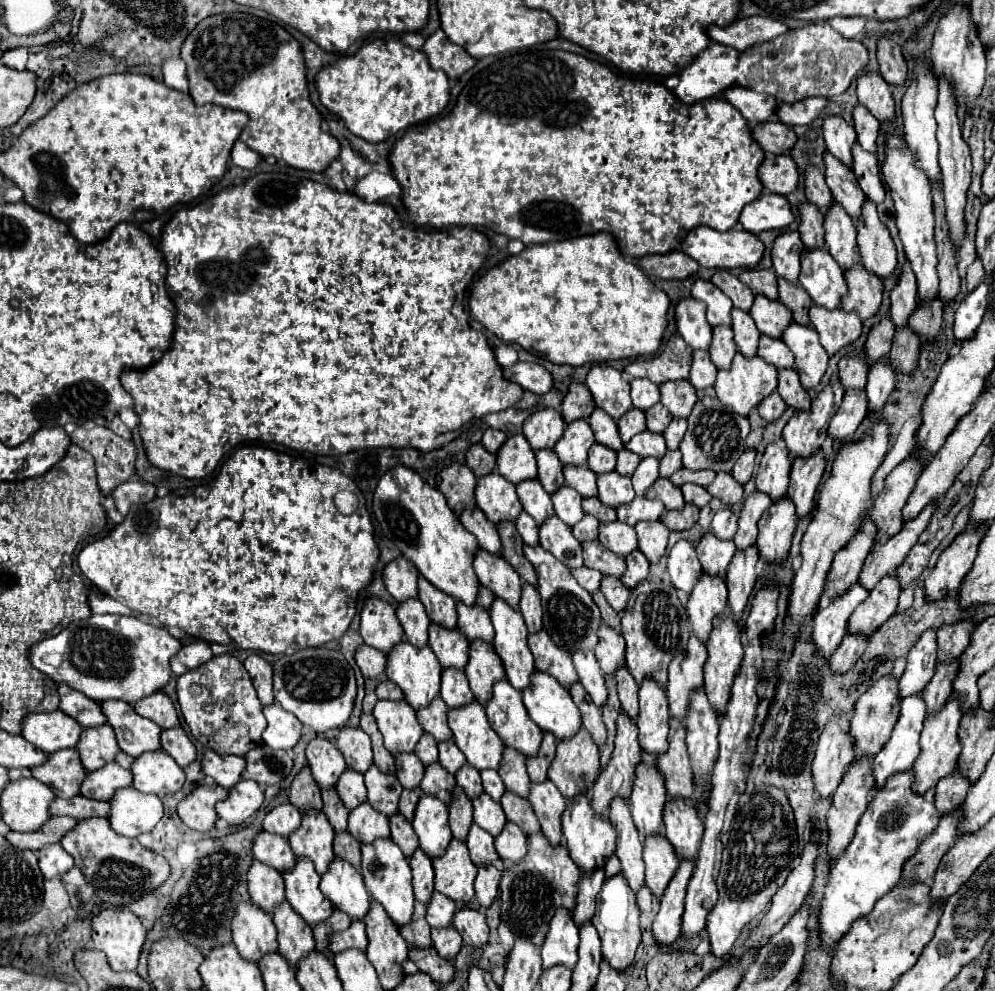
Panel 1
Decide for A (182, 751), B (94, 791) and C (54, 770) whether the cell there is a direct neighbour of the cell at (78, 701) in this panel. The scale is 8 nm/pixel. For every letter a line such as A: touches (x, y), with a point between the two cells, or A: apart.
A: apart
B: apart
C: apart

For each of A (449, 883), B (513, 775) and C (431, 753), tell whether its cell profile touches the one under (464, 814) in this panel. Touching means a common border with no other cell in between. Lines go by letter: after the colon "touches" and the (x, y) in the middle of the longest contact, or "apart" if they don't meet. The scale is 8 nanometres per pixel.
A: touches (458, 839)
B: apart
C: apart

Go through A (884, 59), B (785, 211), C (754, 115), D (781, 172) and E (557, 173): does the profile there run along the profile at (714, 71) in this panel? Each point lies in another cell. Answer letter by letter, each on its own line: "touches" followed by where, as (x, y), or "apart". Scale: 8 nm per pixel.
A: apart
B: apart
C: touches (726, 89)
D: apart
E: touches (694, 101)

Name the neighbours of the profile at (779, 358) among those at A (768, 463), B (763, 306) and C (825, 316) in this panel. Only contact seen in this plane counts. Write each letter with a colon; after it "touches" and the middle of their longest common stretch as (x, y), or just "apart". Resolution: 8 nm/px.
A: apart
B: touches (769, 336)
C: apart

